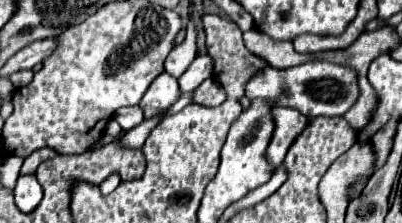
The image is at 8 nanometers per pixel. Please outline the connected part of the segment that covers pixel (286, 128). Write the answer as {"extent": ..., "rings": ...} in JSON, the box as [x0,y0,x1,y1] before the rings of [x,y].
{"extent":[267,106,309,168],"rings":[[[273,106],[271,113],[275,118],[275,132],[267,148],[267,158],[277,168],[283,162],[289,144],[293,144],[293,140],[297,140],[297,134],[305,130],[309,118],[305,118],[299,110],[283,108],[283,106]]]}

